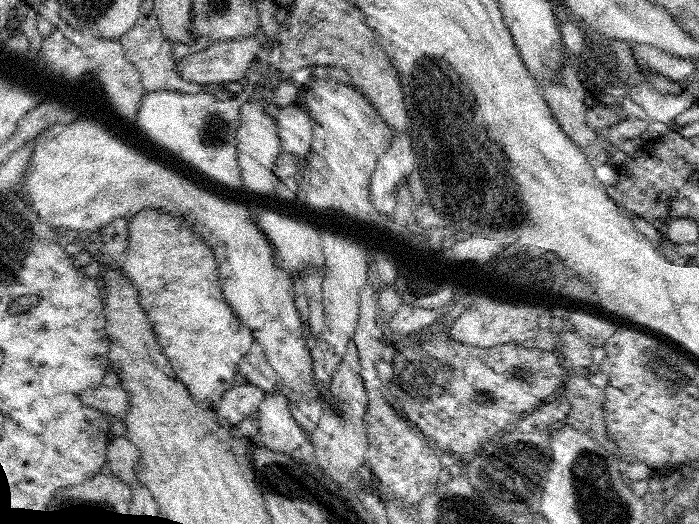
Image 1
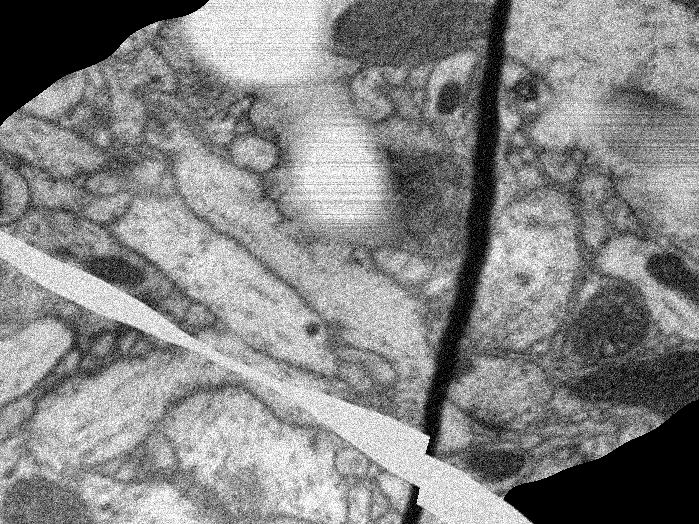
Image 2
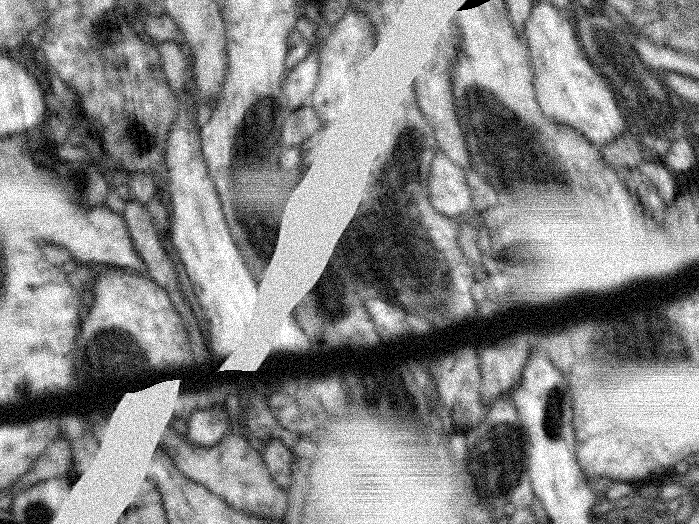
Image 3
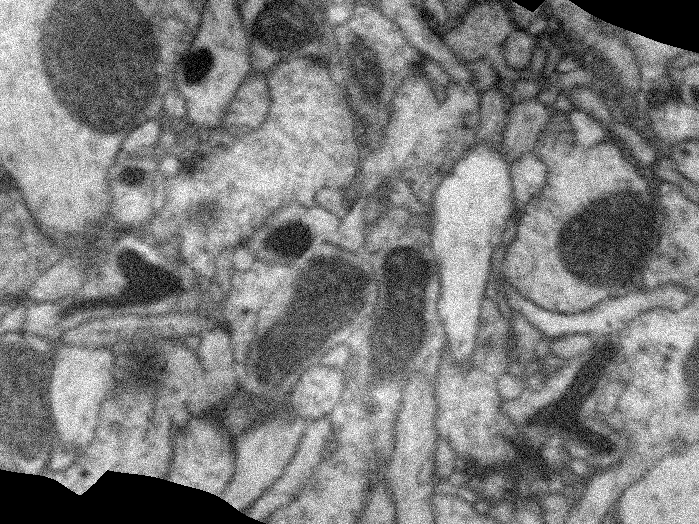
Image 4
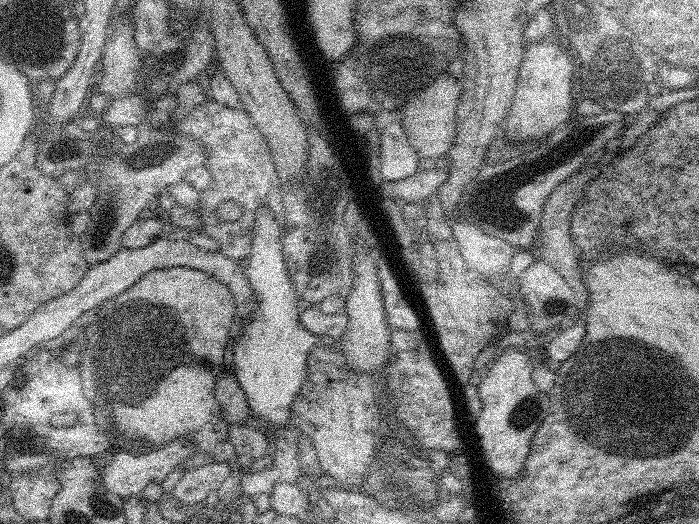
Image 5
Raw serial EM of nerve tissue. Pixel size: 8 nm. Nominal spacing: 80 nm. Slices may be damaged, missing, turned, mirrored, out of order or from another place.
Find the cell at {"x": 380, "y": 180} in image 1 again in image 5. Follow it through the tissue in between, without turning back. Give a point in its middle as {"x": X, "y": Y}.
{"x": 398, "y": 161}

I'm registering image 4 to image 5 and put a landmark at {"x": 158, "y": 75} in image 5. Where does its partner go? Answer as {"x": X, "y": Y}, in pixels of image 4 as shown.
{"x": 498, "y": 489}

